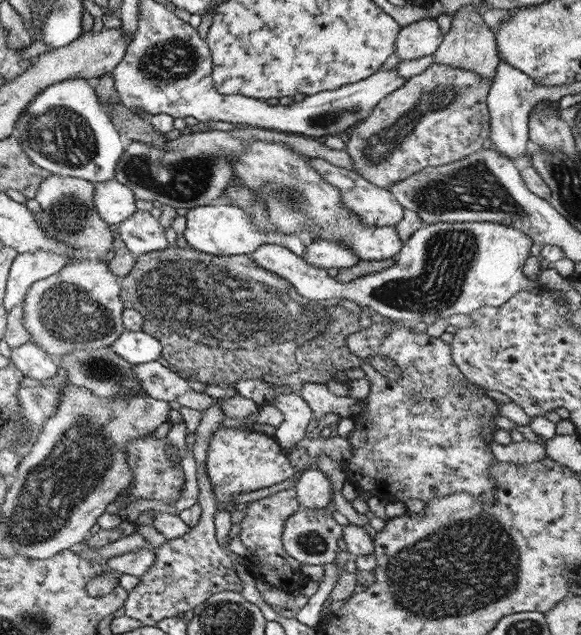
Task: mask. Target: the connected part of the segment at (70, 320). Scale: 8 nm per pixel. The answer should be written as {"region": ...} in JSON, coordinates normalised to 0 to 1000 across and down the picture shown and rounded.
{"region":[[[86,276],[83,280],[72,285],[72,290],[65,294],[65,299],[60,306],[59,317],[55,317],[55,323],[62,329],[62,348],[69,351],[69,357],[90,373],[90,376],[100,376],[100,380],[110,380],[114,383],[120,383],[124,389],[129,391],[124,402],[131,403],[131,411],[120,417],[115,417],[112,422],[107,422],[100,430],[86,435],[84,438],[76,438],[74,441],[59,444],[55,452],[50,455],[46,466],[41,472],[41,498],[40,507],[41,515],[48,523],[52,523],[55,539],[62,540],[62,543],[69,545],[72,551],[79,553],[86,562],[93,567],[107,562],[107,559],[133,559],[141,557],[155,550],[162,548],[182,548],[189,546],[196,537],[201,537],[203,532],[219,521],[219,518],[212,513],[212,493],[215,491],[213,479],[210,477],[210,461],[208,461],[208,447],[207,438],[196,435],[196,431],[189,430],[188,420],[184,419],[186,413],[176,411],[172,408],[174,403],[179,403],[186,395],[196,392],[198,389],[198,369],[189,362],[189,353],[182,353],[172,340],[169,340],[169,334],[162,331],[162,288],[158,287],[139,287],[127,285],[119,282],[114,276]]]}

